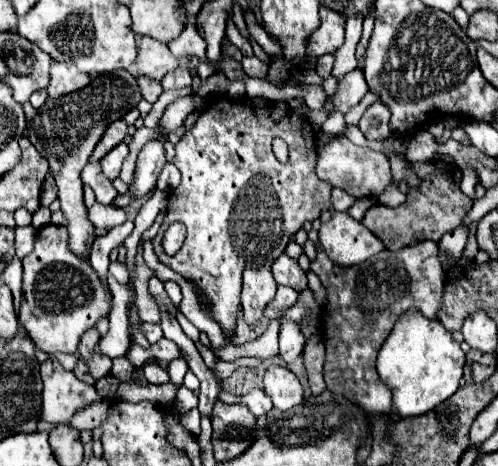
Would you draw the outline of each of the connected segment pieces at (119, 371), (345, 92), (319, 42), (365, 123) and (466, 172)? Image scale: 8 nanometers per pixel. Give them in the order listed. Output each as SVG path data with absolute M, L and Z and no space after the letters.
M114 358L114 366L112 366L114 378L118 378L120 382L128 382L132 380L132 372L134 372L134 366L126 358Z
M352 70L348 72L340 84L338 84L338 90L330 96L330 104L334 110L342 112L342 114L348 114L350 108L354 108L362 96L368 92L368 84L364 80L364 74L362 70Z
M320 6L320 26L314 30L314 34L308 40L306 46L306 54L308 56L322 56L322 54L330 54L334 52L338 46L342 46L344 42L344 22L346 18L328 8L328 6Z
M374 102L360 118L358 128L368 140L384 140L390 136L388 122L390 122L390 110L382 102Z
M468 166L468 168L462 168L462 192L470 198L474 198L474 188L480 184L480 178L478 178L478 172Z

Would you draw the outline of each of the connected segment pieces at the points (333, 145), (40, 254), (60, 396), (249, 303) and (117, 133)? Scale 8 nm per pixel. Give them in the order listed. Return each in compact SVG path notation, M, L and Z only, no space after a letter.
M340 136L332 140L330 144L322 146L318 150L318 164L316 164L316 174L322 180L328 180L334 188L342 188L348 194L356 198L364 196L380 196L390 184L394 184L390 176L390 162L384 154L374 152L370 148L360 148L354 146L346 136Z
M46 224L36 232L34 250L22 260L24 284L20 322L36 348L46 354L74 354L82 334L96 326L96 320L108 314L110 308L108 286L98 280L90 264L84 264L84 260L70 252L66 240L68 230L64 226Z
M48 358L42 366L40 366L40 374L42 374L42 382L44 382L44 390L42 390L42 420L50 422L50 424L66 424L76 410L80 410L86 404L92 404L96 400L100 400L100 396L96 394L94 386L78 380L72 372L66 372L56 360Z
M270 266L244 270L242 310L248 324L256 324L262 318L262 310L274 298L276 286L278 284L270 272Z
M116 120L116 124L108 126L108 132L102 136L100 144L94 148L92 160L90 162L100 162L116 144L120 144L126 136L126 122L124 120Z

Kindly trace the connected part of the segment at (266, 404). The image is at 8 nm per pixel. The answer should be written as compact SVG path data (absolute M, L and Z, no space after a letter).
M250 390L248 394L242 394L242 396L222 392L218 400L222 400L224 404L246 404L254 416L262 416L272 408L272 402L264 390Z

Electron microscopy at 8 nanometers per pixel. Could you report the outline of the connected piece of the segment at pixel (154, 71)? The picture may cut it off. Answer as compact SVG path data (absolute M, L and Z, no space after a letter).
M136 36L138 38L138 56L134 60L134 72L136 76L146 76L150 80L162 80L166 72L178 68L176 56L168 52L168 46L152 40L148 36Z

